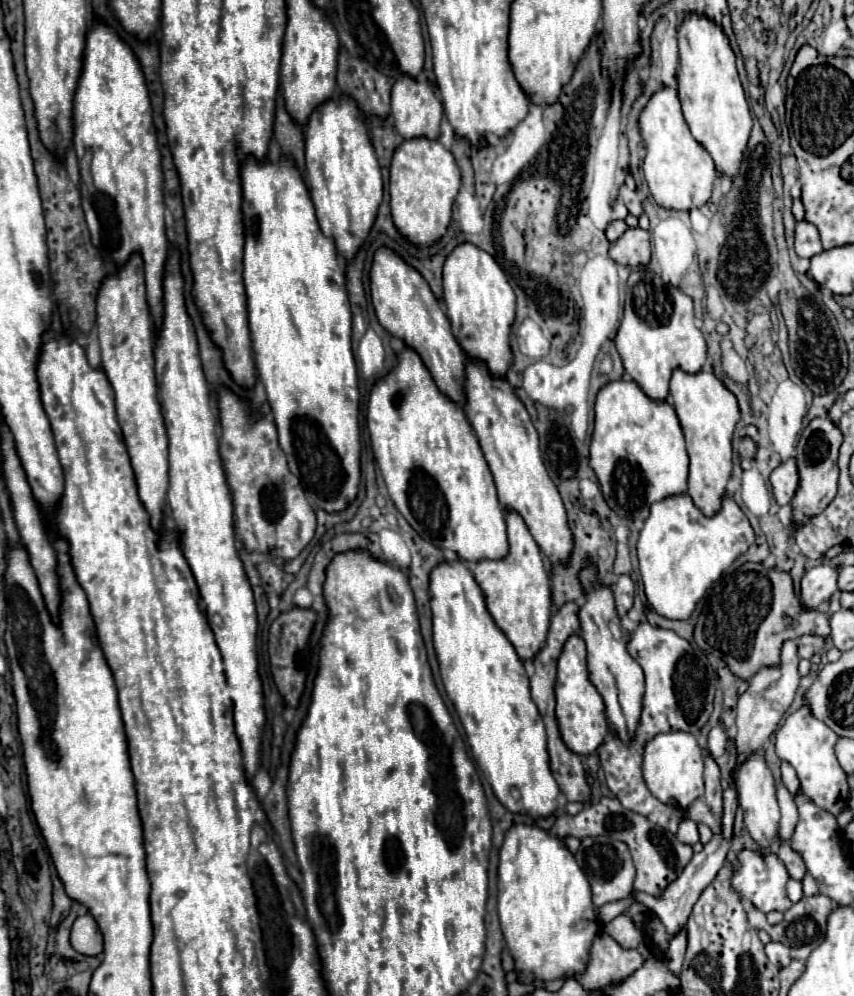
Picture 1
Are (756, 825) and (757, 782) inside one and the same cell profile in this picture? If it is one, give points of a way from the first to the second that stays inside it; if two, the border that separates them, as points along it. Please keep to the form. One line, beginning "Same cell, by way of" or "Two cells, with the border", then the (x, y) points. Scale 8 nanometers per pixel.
Same cell, by way of (757, 804)

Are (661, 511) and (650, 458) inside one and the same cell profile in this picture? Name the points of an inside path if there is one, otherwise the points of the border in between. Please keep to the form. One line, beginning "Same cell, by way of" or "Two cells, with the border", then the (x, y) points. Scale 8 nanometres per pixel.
Two cells, with the border (641, 523), (648, 519), (652, 504), (665, 500), (666, 498), (668, 498), (668, 496), (677, 496), (680, 494), (687, 493)

